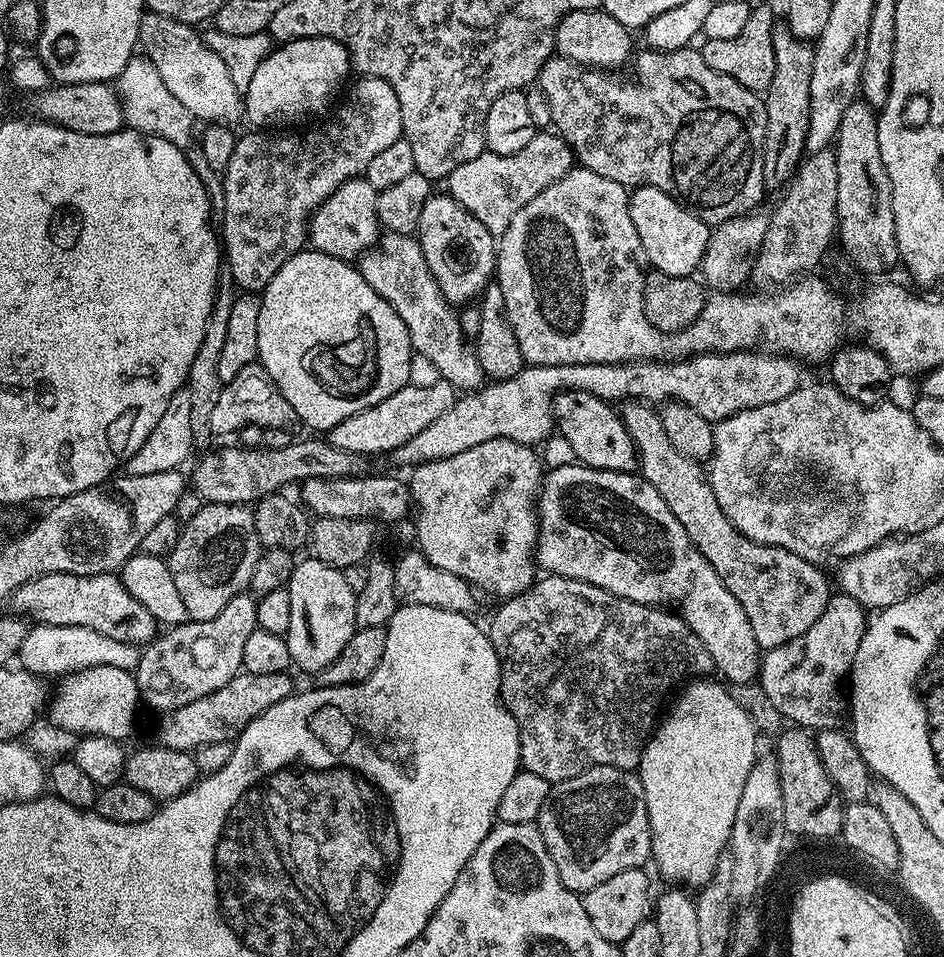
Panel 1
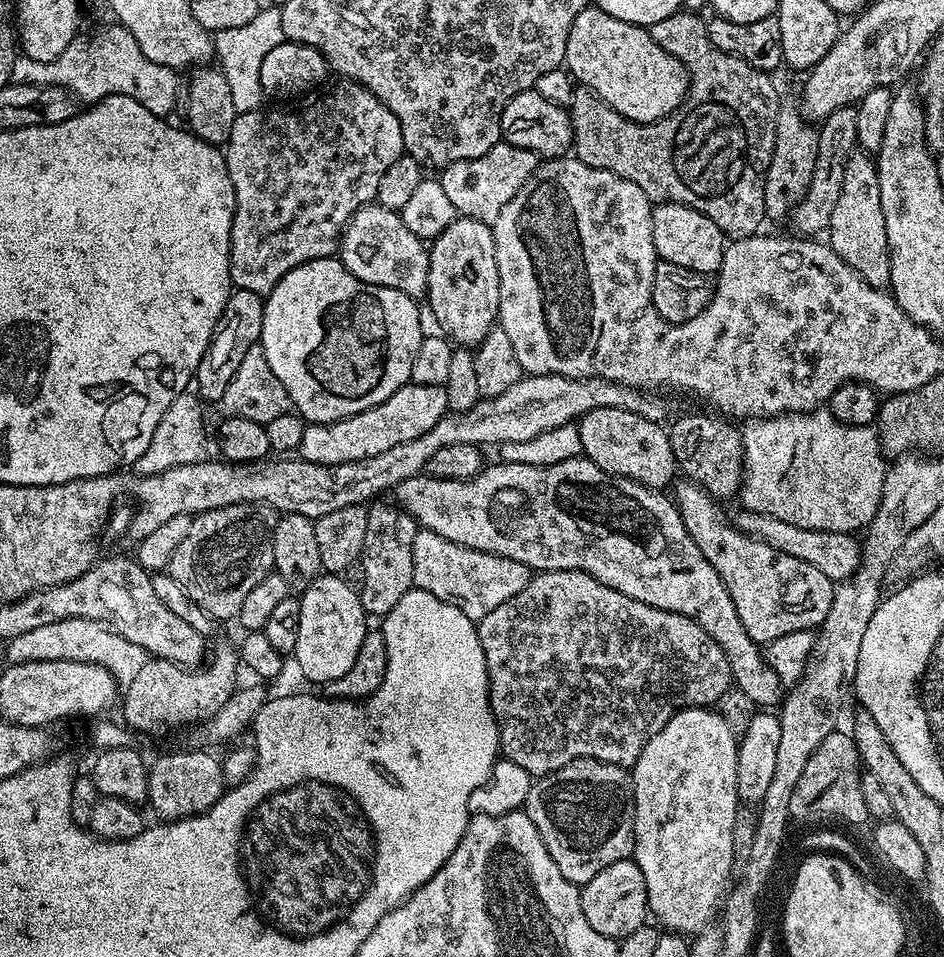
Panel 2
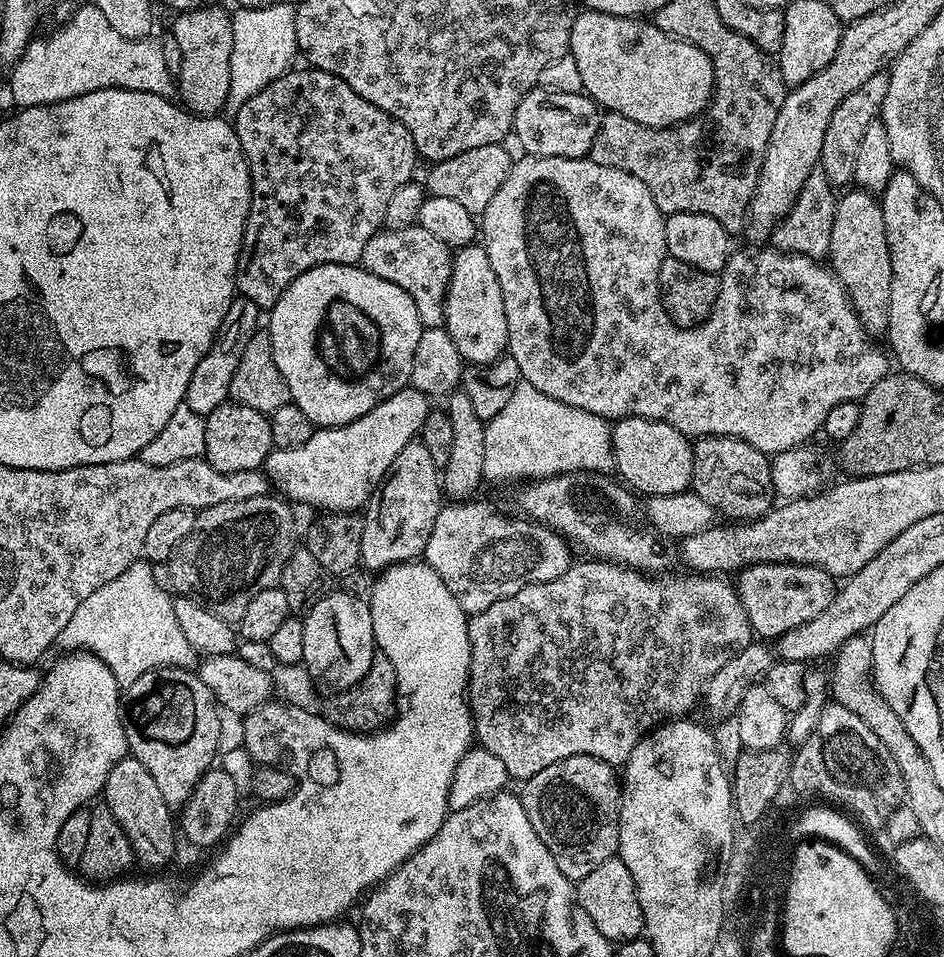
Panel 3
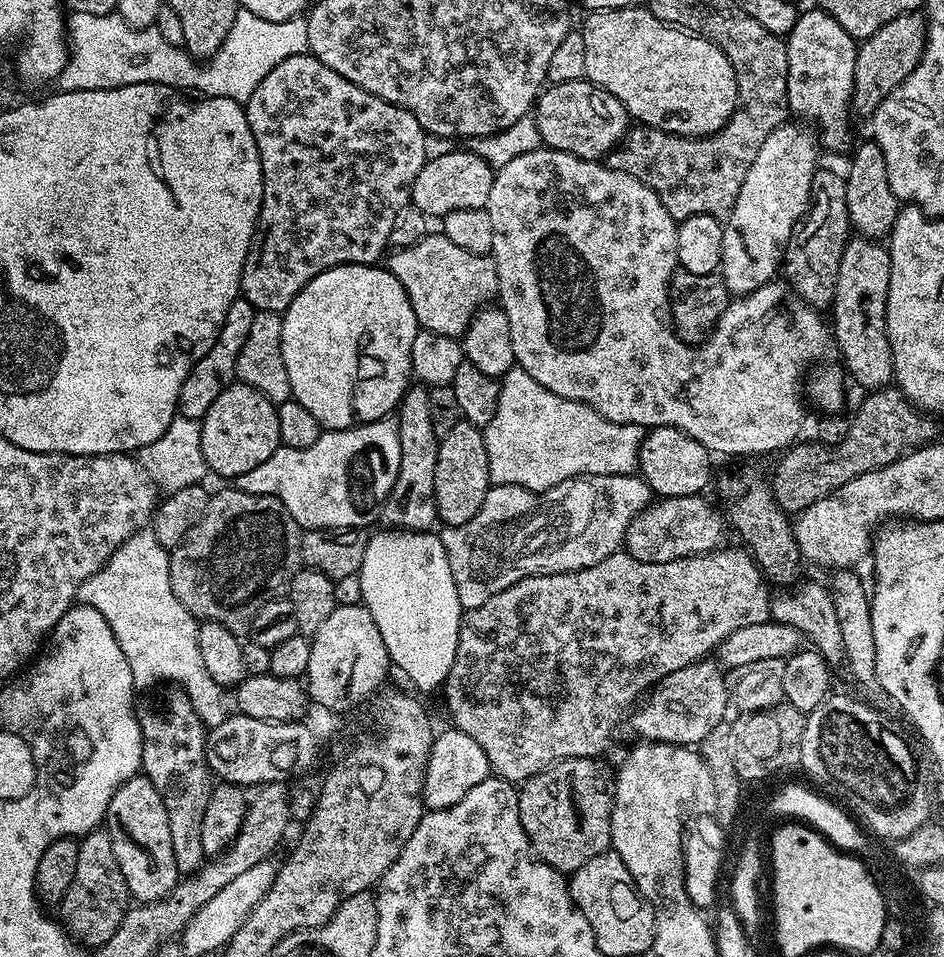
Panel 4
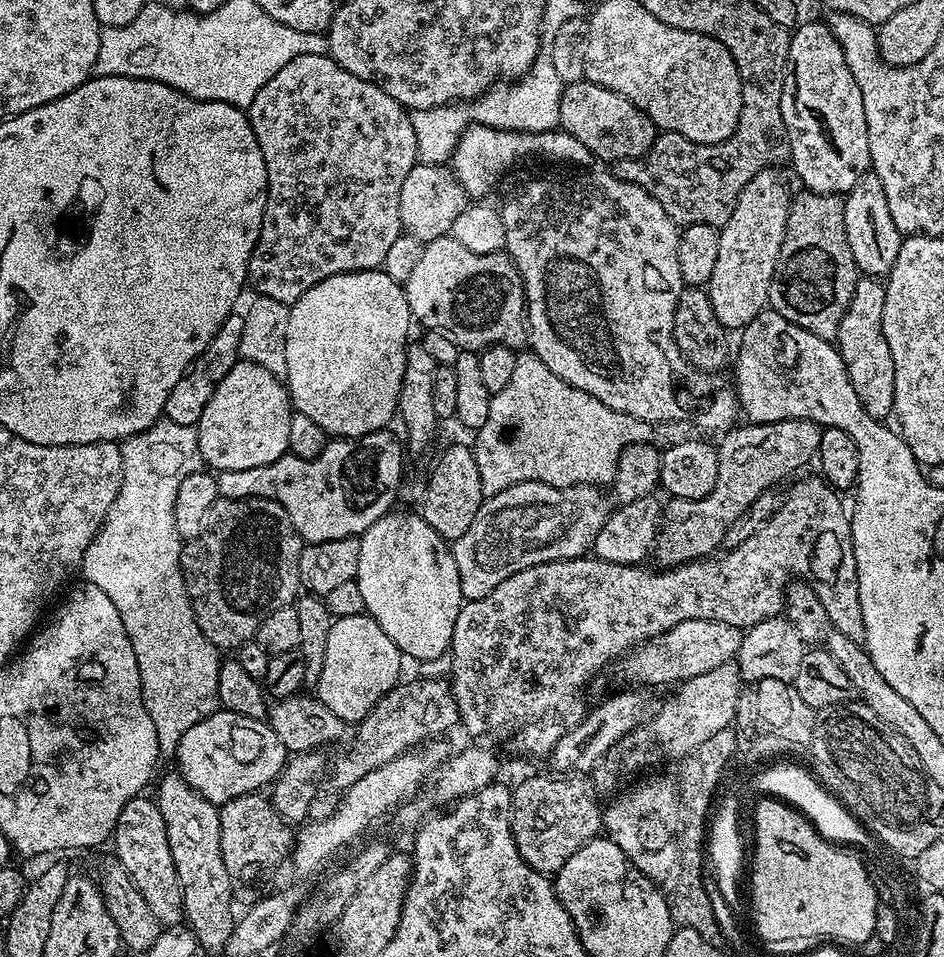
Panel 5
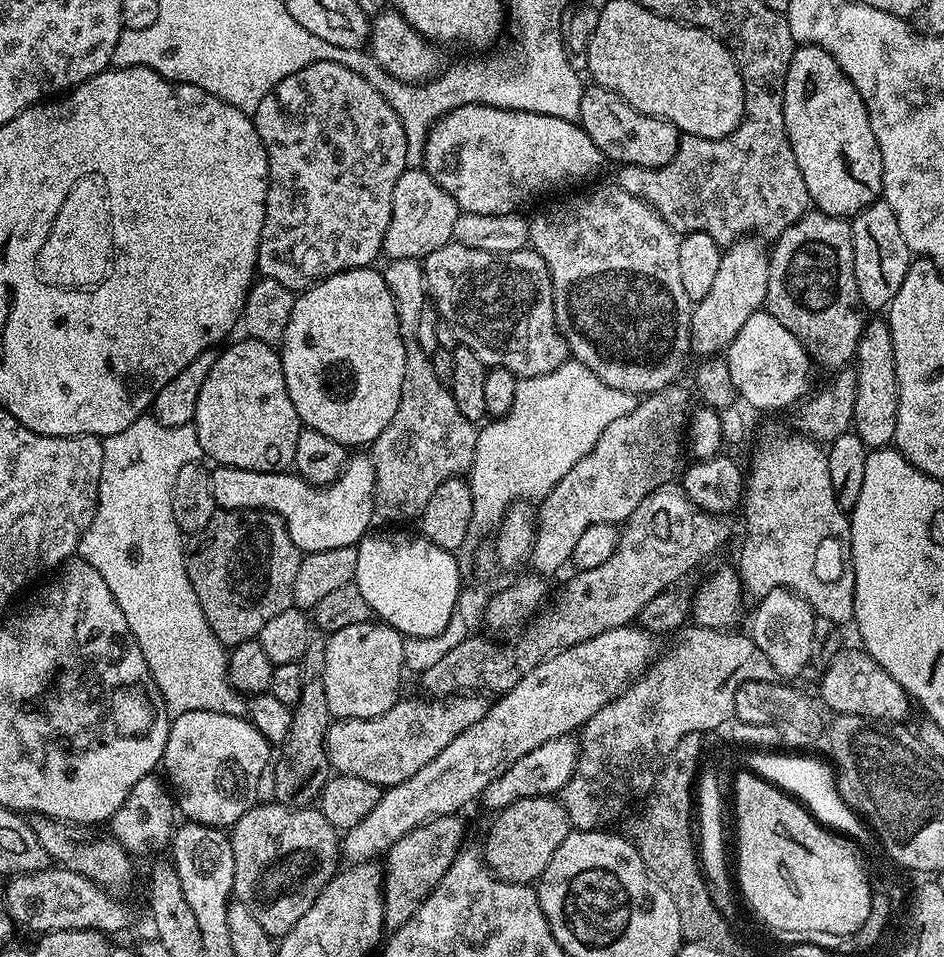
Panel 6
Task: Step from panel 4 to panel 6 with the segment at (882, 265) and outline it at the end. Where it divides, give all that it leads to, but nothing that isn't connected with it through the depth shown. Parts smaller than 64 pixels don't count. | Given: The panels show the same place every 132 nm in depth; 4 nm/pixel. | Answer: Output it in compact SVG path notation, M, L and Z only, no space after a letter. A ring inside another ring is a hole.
M869 319L856 347L856 397L852 428L869 450L889 447L896 439L898 426L898 378L894 366L894 346L887 319Z

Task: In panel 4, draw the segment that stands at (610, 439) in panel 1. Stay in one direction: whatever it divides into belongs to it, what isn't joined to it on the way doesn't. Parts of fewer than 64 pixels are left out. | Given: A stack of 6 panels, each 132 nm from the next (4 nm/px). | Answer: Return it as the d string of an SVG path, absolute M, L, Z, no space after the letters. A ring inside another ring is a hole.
M653 428L640 444L639 475L652 488L657 497L699 496L712 476L712 460L707 448L703 448L690 434L677 428Z

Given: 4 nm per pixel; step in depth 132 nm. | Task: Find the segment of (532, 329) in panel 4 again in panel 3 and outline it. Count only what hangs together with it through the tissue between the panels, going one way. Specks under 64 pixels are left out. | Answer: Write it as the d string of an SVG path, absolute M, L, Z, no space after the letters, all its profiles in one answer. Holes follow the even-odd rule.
M527 154L521 157L521 160L519 157L513 163L510 174L506 174L506 182L498 186L494 198L490 198L490 206L486 206L482 213L482 247L490 258L490 266L494 266L498 286L502 286L502 302L506 306L508 327L507 355L512 356L514 362L518 362L523 383L542 390L542 394L550 398L558 398L558 402L566 402L566 406L590 410L590 414L598 414L609 422L637 416L666 422L689 438L729 436L742 442L750 442L750 446L765 454L775 454L809 443L813 439L811 436L823 429L826 414L830 414L833 406L838 406L838 402L843 400L863 401L864 395L874 390L874 382L888 375L889 353L883 347L880 349L876 345L879 343L869 337L846 290L840 285L840 279L831 267L825 266L819 260L811 260L808 256L781 252L772 246L767 246L761 252L740 252L737 256L735 253L734 262L729 263L726 284L727 287L728 284L732 287L732 316L720 317L720 314L713 314L698 326L680 328L666 314L660 301L658 274L660 263L666 255L666 216L658 210L654 194L646 190L646 182L634 178L634 174L626 174L626 170L598 166L598 162L591 158L575 160Z

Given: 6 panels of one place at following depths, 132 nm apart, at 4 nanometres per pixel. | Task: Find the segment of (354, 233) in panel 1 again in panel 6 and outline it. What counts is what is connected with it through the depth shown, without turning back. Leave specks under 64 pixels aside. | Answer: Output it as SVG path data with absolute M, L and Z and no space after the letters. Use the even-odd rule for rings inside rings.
M449 242L425 256L422 263L428 294L441 321L454 328L459 347L474 350L488 368L505 368L523 378L550 374L569 359L568 344L556 327L552 293L536 288L536 276L548 274L538 253L490 254Z

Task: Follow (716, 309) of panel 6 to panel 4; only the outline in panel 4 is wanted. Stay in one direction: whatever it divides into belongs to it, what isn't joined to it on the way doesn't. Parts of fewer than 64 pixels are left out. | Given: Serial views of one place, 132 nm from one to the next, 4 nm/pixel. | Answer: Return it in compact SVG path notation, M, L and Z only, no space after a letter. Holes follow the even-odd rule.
M785 122L781 128L774 130L774 134L770 134L770 138L766 138L766 142L762 142L762 150L758 150L754 162L750 162L750 170L746 170L746 182L742 182L742 190L738 190L738 202L734 202L734 210L723 221L722 258L718 272L733 297L750 295L763 284L769 284L781 271L788 240L797 223L804 219L804 211L811 201L812 175L818 167L818 140L807 127L792 123L796 122Z

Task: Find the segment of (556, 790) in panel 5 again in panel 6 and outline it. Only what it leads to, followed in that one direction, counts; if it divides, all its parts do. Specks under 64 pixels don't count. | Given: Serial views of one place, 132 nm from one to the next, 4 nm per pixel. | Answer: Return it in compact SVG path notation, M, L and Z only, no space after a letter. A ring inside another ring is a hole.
M550 796L522 798L499 809L495 816L496 821L482 845L485 863L499 880L531 885L540 879L546 866L550 866L550 858L554 858L554 850L558 850L558 846L562 846L568 837L570 825L563 803Z

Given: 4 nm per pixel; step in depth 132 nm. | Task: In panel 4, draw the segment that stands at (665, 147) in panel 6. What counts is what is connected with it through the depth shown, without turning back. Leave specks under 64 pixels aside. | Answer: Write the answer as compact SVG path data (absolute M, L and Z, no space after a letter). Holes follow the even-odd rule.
M589 80L548 84L534 105L534 119L543 147L569 152L583 160L599 161L628 134L630 117L626 106Z

